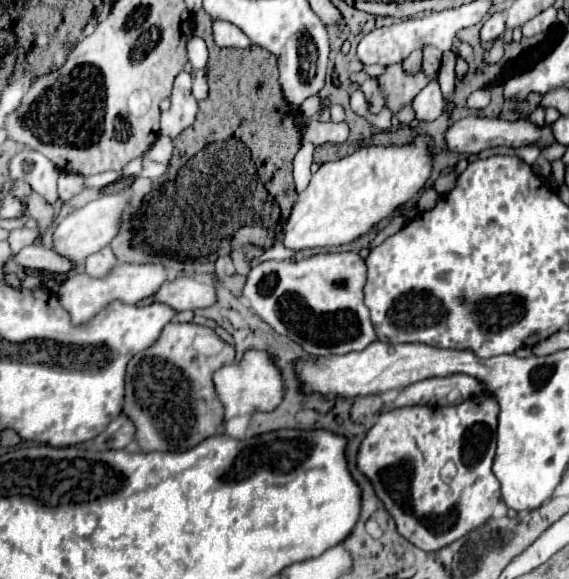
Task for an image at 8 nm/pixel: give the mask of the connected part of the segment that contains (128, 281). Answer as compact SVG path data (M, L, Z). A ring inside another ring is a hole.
M127 263L117 265L107 279L93 279L87 273L71 273L67 281L59 287L59 301L63 309L69 311L73 325L83 325L91 321L103 307L107 307L111 301L119 299L127 305L135 305L145 297L151 297L159 291L159 287L167 281L169 269L161 263Z

